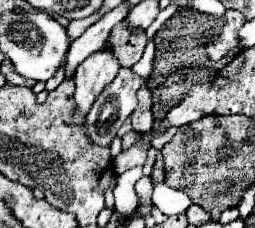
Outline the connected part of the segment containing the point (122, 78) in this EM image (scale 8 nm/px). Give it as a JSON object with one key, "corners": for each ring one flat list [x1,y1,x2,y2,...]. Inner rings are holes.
{"corners":[[120,69,116,79,98,95,94,109,86,117,86,137,90,143,108,147,118,129,136,109,136,91,144,81,132,69]]}

